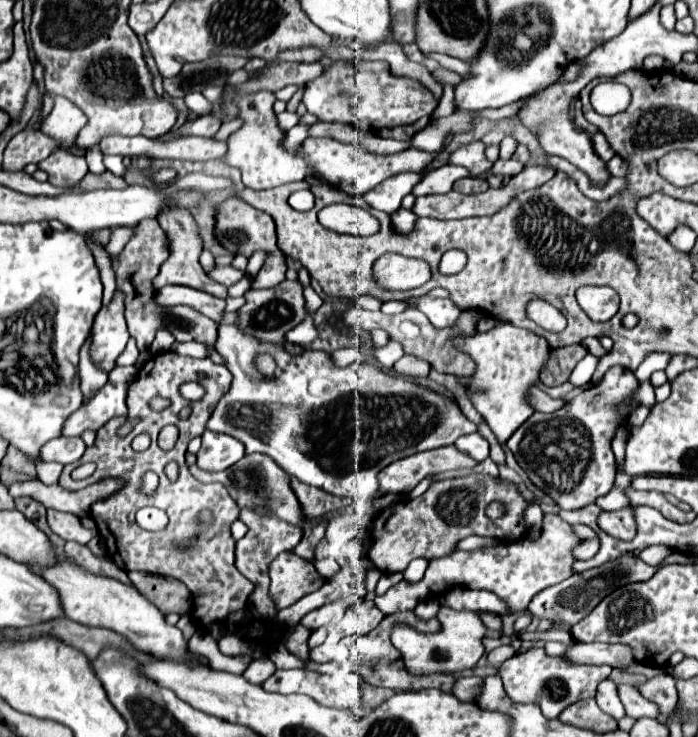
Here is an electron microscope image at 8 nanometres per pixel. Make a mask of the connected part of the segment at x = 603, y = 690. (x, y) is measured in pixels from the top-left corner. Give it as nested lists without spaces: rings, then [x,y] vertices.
[[[605,679],[599,683],[599,689],[597,689],[597,705],[611,717],[615,719],[621,719],[625,717],[625,709],[623,709],[623,703],[619,701],[619,693],[617,693],[617,683],[611,681],[611,679]]]

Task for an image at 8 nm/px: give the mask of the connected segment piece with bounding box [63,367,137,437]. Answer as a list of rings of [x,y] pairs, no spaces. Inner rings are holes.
[[[115,367],[109,381],[93,393],[89,403],[81,405],[65,423],[63,435],[83,435],[83,431],[101,429],[107,421],[127,415],[127,389],[135,381],[137,367]]]

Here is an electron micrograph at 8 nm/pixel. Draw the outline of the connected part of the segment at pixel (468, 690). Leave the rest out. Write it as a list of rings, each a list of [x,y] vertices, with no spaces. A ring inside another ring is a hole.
[[[459,677],[457,685],[453,687],[453,695],[461,701],[475,703],[477,697],[481,695],[481,687],[483,687],[481,677]]]

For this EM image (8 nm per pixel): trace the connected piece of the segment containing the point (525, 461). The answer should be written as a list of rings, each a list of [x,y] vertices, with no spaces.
[[[621,365],[611,367],[599,385],[581,391],[551,415],[531,415],[506,442],[533,485],[545,491],[561,509],[583,508],[611,491],[617,469],[617,465],[611,465],[611,441],[617,429],[625,425],[629,415],[639,407],[637,401],[629,403],[637,385],[639,381],[629,369]]]

